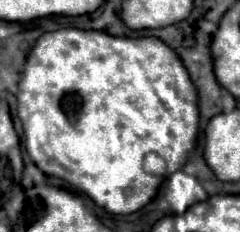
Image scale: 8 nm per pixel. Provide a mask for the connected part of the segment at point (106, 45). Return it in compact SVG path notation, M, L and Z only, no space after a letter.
M78 28L46 32L38 38L26 60L16 98L18 118L24 126L26 152L32 162L44 174L66 180L72 188L94 200L96 206L102 206L110 214L128 214L144 208L156 196L162 178L146 174L142 170L142 160L162 156L168 172L176 172L186 164L198 132L196 88L190 80L188 106L188 72L180 58L158 38L118 38L102 30Z

